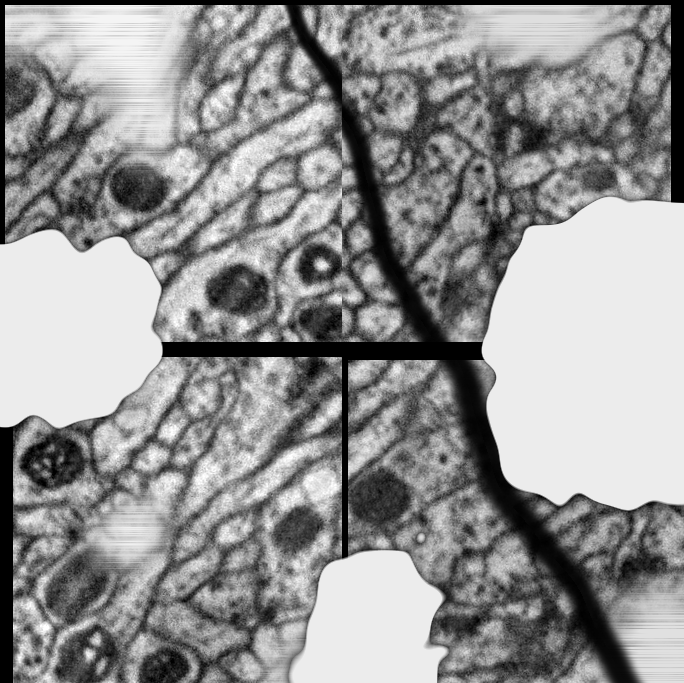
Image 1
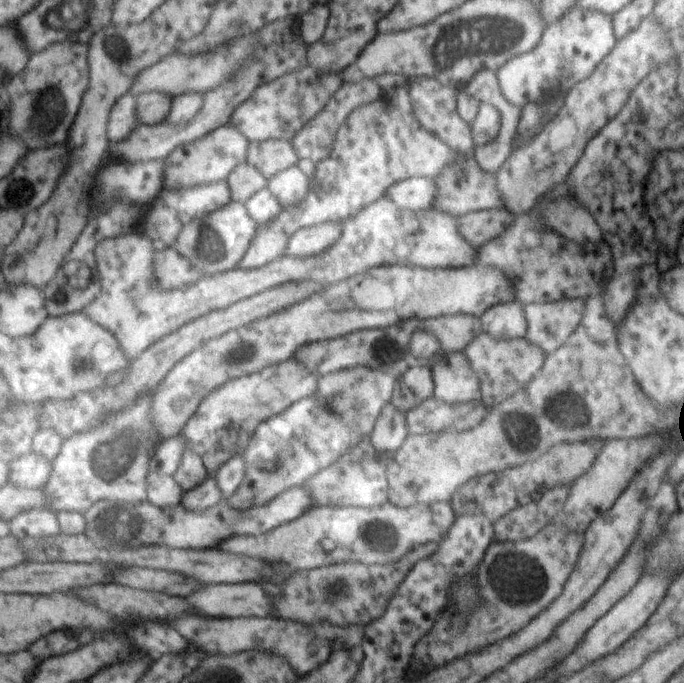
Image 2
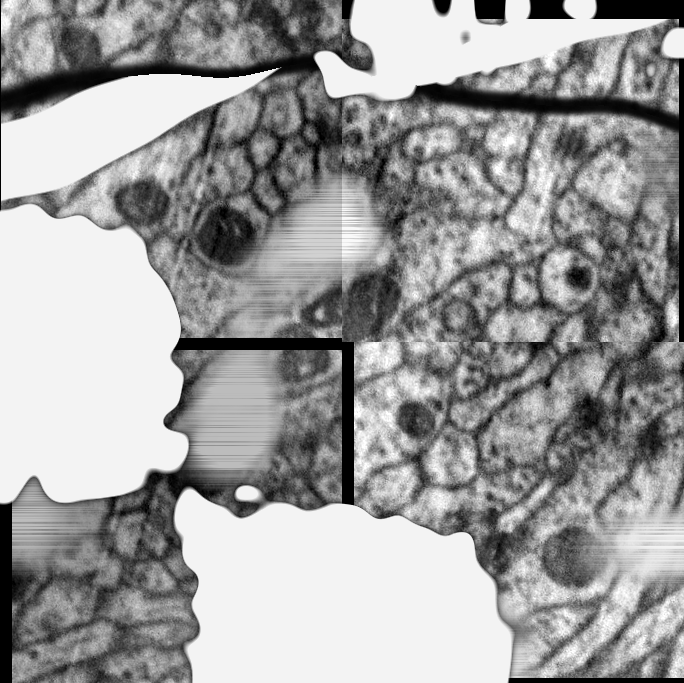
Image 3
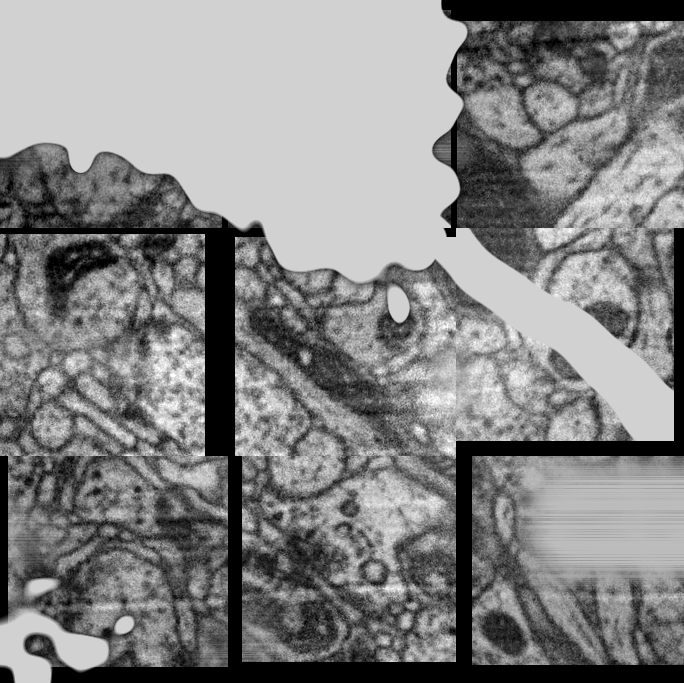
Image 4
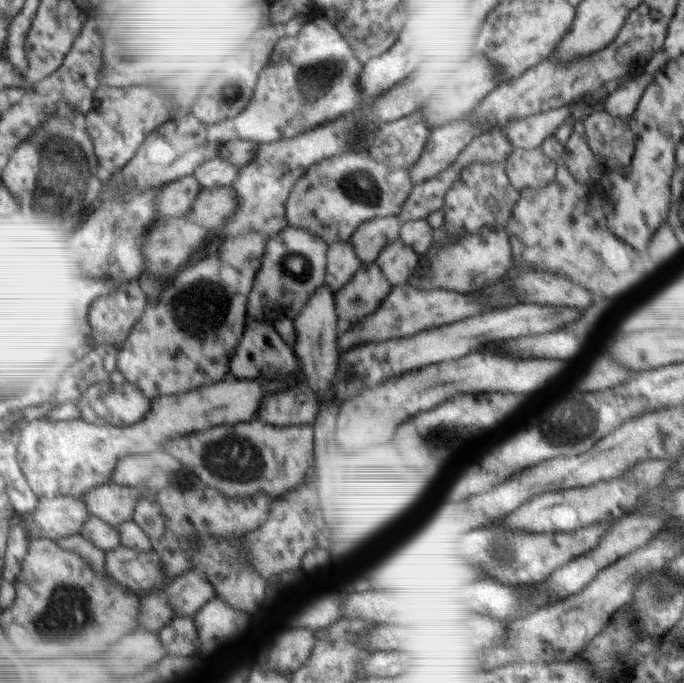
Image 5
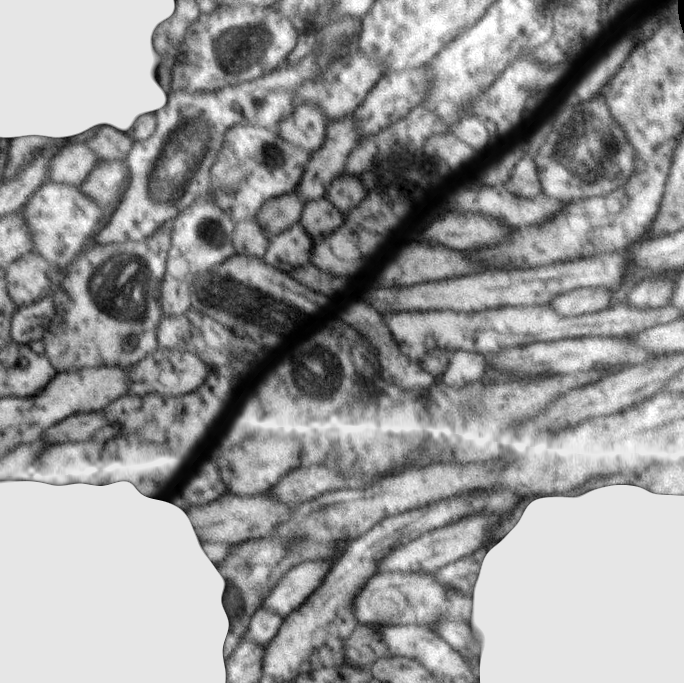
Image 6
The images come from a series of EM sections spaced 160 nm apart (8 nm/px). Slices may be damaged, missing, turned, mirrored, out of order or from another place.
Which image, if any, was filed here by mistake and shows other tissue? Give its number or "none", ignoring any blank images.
4

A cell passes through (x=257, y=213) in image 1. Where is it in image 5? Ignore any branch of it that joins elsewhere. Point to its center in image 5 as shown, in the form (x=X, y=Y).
(x=177, y=201)

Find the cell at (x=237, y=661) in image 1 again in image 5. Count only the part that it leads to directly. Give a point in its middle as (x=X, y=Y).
(x=182, y=638)

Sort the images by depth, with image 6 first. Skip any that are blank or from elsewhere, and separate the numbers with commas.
6, 5, 2, 3, 1

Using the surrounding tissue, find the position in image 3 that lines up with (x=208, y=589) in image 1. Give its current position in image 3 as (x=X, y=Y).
(x=128, y=507)

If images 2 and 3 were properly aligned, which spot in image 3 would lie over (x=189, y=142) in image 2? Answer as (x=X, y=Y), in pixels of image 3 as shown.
(x=199, y=130)

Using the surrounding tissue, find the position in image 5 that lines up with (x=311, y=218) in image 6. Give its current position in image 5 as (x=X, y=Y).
(x=395, y=249)

